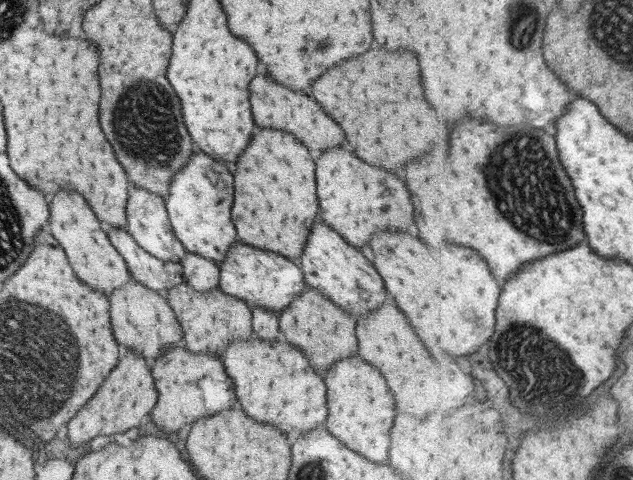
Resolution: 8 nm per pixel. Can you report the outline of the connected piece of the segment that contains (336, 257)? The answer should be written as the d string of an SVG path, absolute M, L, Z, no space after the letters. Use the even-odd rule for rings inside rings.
M315 224L311 228L305 252L297 264L300 265L308 286L318 290L356 320L365 318L369 312L379 308L387 296L383 279L374 264L363 255L361 249L351 246L325 224Z

